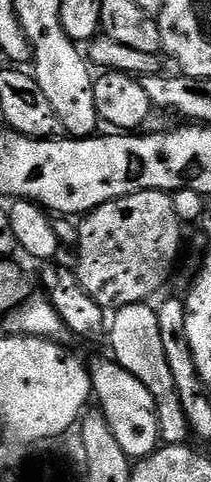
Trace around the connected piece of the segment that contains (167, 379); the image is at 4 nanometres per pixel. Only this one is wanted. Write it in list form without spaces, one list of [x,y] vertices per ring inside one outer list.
[[[150,302],[125,305],[110,316],[110,354],[121,365],[121,369],[125,369],[125,373],[133,373],[133,377],[137,377],[137,381],[141,381],[141,385],[149,389],[149,397],[153,397],[153,405],[157,409],[160,440],[167,445],[183,445],[192,438],[191,426],[189,421],[185,421],[181,397],[177,397],[177,385],[173,385],[173,372],[169,369],[169,356],[165,354],[157,310],[151,306]]]

